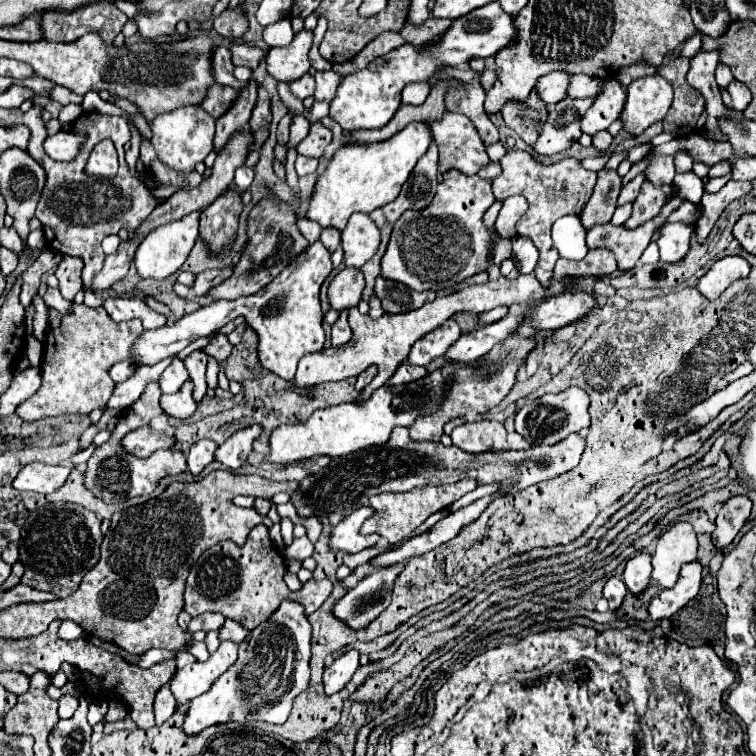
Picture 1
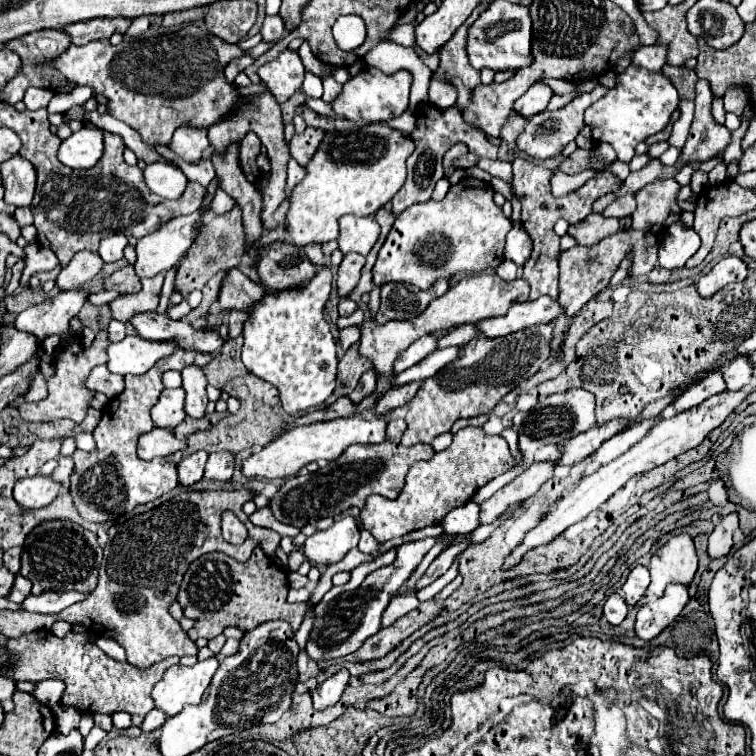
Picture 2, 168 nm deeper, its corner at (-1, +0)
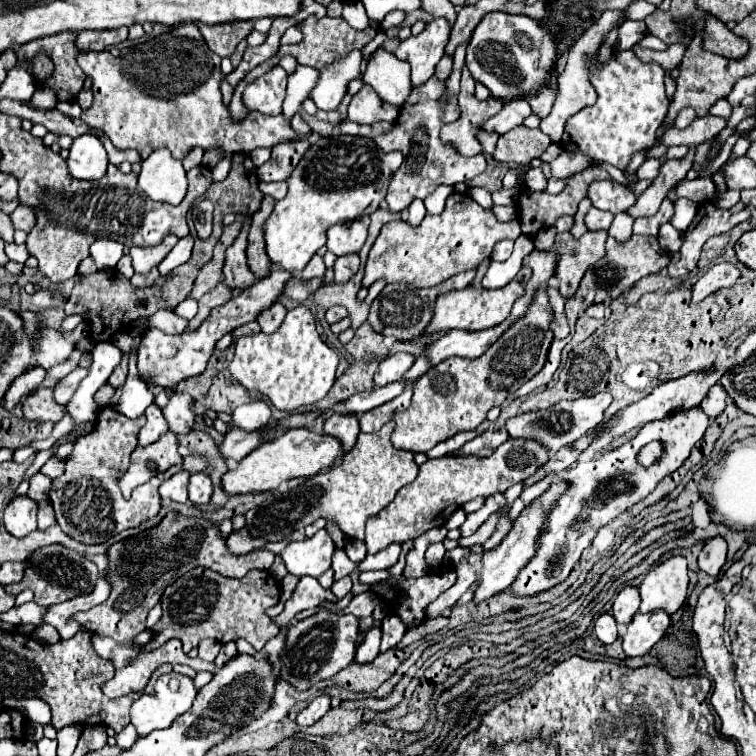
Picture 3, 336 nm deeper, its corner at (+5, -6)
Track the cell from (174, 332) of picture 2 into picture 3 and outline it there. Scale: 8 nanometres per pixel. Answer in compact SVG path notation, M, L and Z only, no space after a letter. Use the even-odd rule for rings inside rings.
M273 270L271 276L257 280L251 288L247 288L239 294L233 294L233 298L227 304L215 308L211 312L211 316L195 332L187 330L183 334L171 336L171 334L163 334L163 332L155 330L155 328L147 330L141 344L139 344L139 352L137 352L139 376L155 388L175 388L181 380L187 380L187 378L201 374L211 358L211 352L213 352L217 340L223 338L225 334L233 332L235 328L239 328L247 322L253 322L265 308L273 306L279 300L279 296L283 294L285 284L291 280L291 276L293 274L289 274L287 270Z

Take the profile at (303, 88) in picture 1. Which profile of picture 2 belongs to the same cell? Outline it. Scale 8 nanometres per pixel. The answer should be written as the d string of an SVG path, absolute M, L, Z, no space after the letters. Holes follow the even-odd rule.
M307 98L307 106L313 108L317 114L323 114L323 116L331 116L331 118L337 118L331 110L329 104L325 104L321 98Z

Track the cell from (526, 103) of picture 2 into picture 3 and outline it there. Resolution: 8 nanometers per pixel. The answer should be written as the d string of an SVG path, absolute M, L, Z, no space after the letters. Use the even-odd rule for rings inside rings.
M513 100L513 102L507 102L501 112L497 112L487 122L483 122L481 130L505 134L505 132L513 130L515 126L521 126L523 120L529 114L531 114L531 108L529 108L529 102L527 100Z

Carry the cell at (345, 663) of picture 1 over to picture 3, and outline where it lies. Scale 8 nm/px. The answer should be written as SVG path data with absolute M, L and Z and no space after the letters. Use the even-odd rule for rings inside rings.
M321 694L321 696L317 696L305 710L299 712L299 716L295 718L295 722L297 722L299 726L311 726L311 724L315 724L321 716L325 716L329 710L331 710L331 698L329 698L327 694Z

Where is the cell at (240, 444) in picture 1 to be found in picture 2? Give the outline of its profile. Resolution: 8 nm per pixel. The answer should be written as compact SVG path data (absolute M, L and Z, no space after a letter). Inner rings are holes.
M213 452L209 454L207 466L205 466L205 478L213 480L231 480L231 474L235 470L235 454L233 452Z

